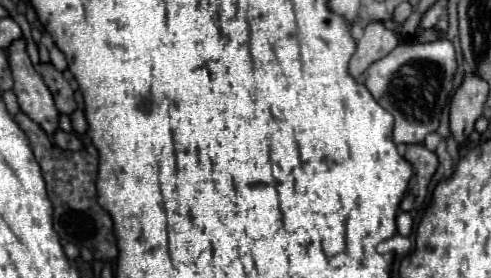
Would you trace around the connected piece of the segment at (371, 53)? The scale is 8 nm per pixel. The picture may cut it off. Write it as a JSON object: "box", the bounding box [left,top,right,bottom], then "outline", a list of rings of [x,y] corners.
{"box":[350,21,402,79],"outline":[[[382,21],[368,23],[364,27],[364,35],[358,39],[356,53],[350,59],[350,75],[354,79],[360,79],[362,73],[374,61],[386,57],[386,53],[390,53],[400,41],[402,41],[402,37],[392,29],[386,29]]]}

